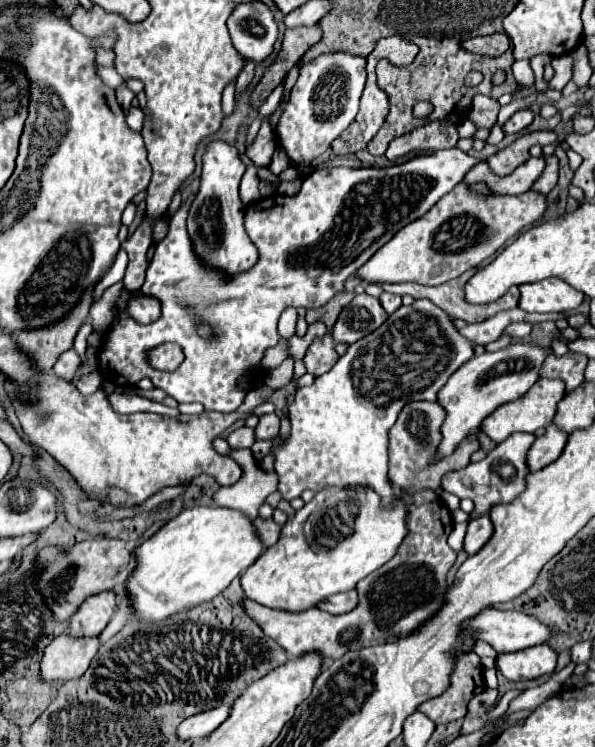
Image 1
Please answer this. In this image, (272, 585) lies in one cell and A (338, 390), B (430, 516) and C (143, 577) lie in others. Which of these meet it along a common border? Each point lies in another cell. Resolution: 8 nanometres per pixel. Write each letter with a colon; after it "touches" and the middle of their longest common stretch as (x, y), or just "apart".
A: touches (364, 488)
B: touches (396, 547)
C: touches (252, 563)

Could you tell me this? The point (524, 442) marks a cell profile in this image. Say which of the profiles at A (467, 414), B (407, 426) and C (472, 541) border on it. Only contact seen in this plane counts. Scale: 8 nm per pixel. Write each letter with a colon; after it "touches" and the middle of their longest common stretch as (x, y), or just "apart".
A: apart
B: touches (451, 472)
C: touches (477, 517)

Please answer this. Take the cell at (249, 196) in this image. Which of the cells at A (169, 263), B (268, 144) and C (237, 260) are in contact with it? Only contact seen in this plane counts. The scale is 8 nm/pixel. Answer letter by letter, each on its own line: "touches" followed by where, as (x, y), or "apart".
A: touches (254, 202)
B: touches (253, 162)
C: touches (238, 188)

